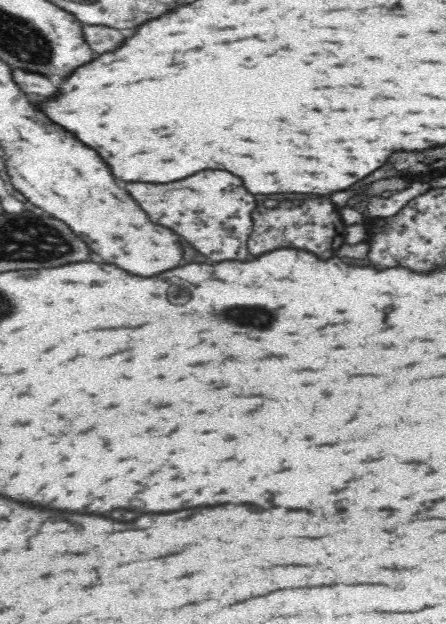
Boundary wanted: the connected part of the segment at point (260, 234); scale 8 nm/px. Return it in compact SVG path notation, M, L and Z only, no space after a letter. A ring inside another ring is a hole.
M313 197L313 199L283 199L273 209L271 207L257 207L253 209L253 233L249 235L247 247L251 255L259 255L271 249L279 247L291 247L291 249L303 249L317 253L323 261L333 257L333 253L343 245L345 237L345 225L339 219L339 213L335 205L325 197ZM337 229L343 229L343 235L337 233Z

